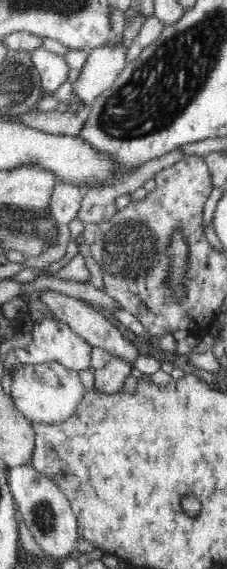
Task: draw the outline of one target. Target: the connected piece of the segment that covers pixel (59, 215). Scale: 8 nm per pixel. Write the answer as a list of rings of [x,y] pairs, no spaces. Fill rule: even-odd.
[[[67,183],[54,186],[50,198],[50,212],[58,224],[69,224],[75,220],[82,201],[83,190]]]

